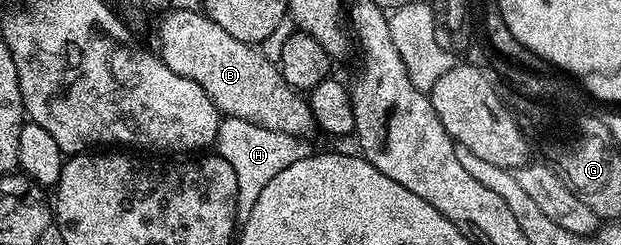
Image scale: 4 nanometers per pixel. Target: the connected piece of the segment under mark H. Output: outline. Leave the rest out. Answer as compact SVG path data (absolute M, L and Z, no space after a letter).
M226 117L219 122L216 151L224 161L228 161L228 165L232 165L232 173L236 173L239 220L244 221L248 217L252 205L256 205L260 192L264 190L264 185L268 185L268 181L276 177L276 173L284 173L288 165L296 165L296 161L311 154L312 147L306 142L305 138L266 129L252 121Z

